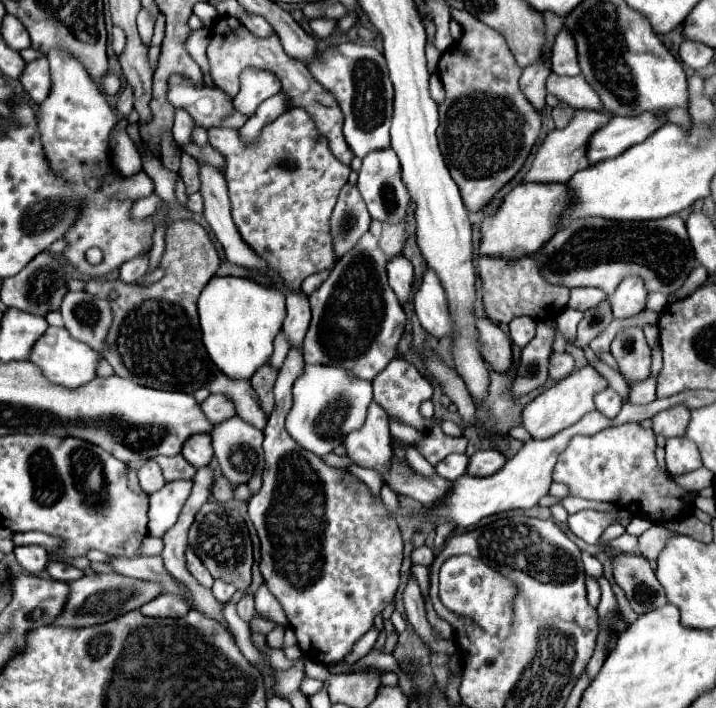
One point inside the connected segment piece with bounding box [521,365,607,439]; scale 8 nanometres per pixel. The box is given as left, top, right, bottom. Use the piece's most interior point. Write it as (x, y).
(568, 400)

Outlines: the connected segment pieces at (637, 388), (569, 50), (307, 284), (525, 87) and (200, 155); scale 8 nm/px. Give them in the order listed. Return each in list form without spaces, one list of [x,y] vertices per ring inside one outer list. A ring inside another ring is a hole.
[[[645,379],[645,381],[633,381],[631,383],[631,387],[629,387],[629,401],[631,403],[643,403],[643,405],[647,405],[647,403],[651,403],[651,401],[655,401],[657,397],[655,397],[655,379]]]
[[[565,27],[555,37],[553,53],[551,53],[551,67],[557,75],[579,75],[581,67],[577,61],[577,49],[573,49],[573,37],[565,33]]]
[[[321,271],[321,273],[315,273],[315,275],[309,275],[305,281],[303,281],[303,285],[301,285],[301,291],[303,293],[307,293],[307,295],[311,295],[313,291],[317,291],[319,287],[321,287],[321,283],[325,281],[325,277],[329,275],[329,271]]]
[[[539,63],[537,65],[529,65],[523,71],[521,81],[519,81],[523,95],[537,109],[537,113],[541,113],[543,107],[545,107],[545,95],[547,95],[545,81],[547,81],[549,73],[551,73],[549,65],[539,65]]]
[[[185,145],[185,147],[181,147],[181,151],[183,153],[189,153],[195,159],[203,159],[205,163],[209,163],[209,165],[213,165],[217,169],[221,169],[221,165],[223,165],[223,157],[215,149],[211,149],[209,145],[205,145],[203,149],[199,149],[195,145]]]

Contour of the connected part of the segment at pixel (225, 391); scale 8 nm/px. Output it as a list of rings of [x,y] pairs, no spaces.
[[[191,219],[169,223],[165,229],[165,253],[159,267],[165,275],[149,287],[125,285],[121,279],[107,281],[103,277],[87,281],[85,291],[97,293],[97,297],[113,295],[113,325],[105,341],[103,357],[109,361],[115,375],[145,387],[183,393],[195,393],[205,387],[209,393],[229,397],[239,417],[263,431],[267,417],[259,407],[257,393],[249,385],[249,379],[231,381],[231,377],[225,377],[225,373],[209,361],[201,341],[197,297],[219,269],[219,255],[207,231]]]

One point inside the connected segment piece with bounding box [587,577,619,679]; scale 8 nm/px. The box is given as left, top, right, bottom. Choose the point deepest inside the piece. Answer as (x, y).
(608, 610)

